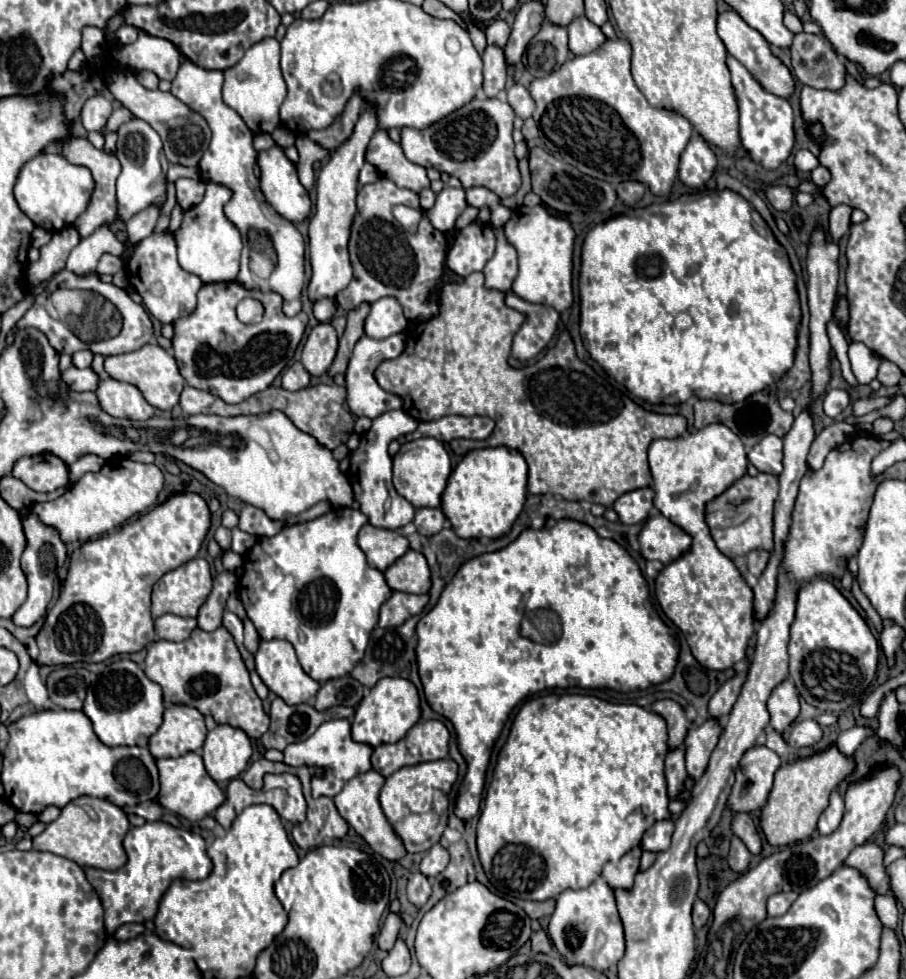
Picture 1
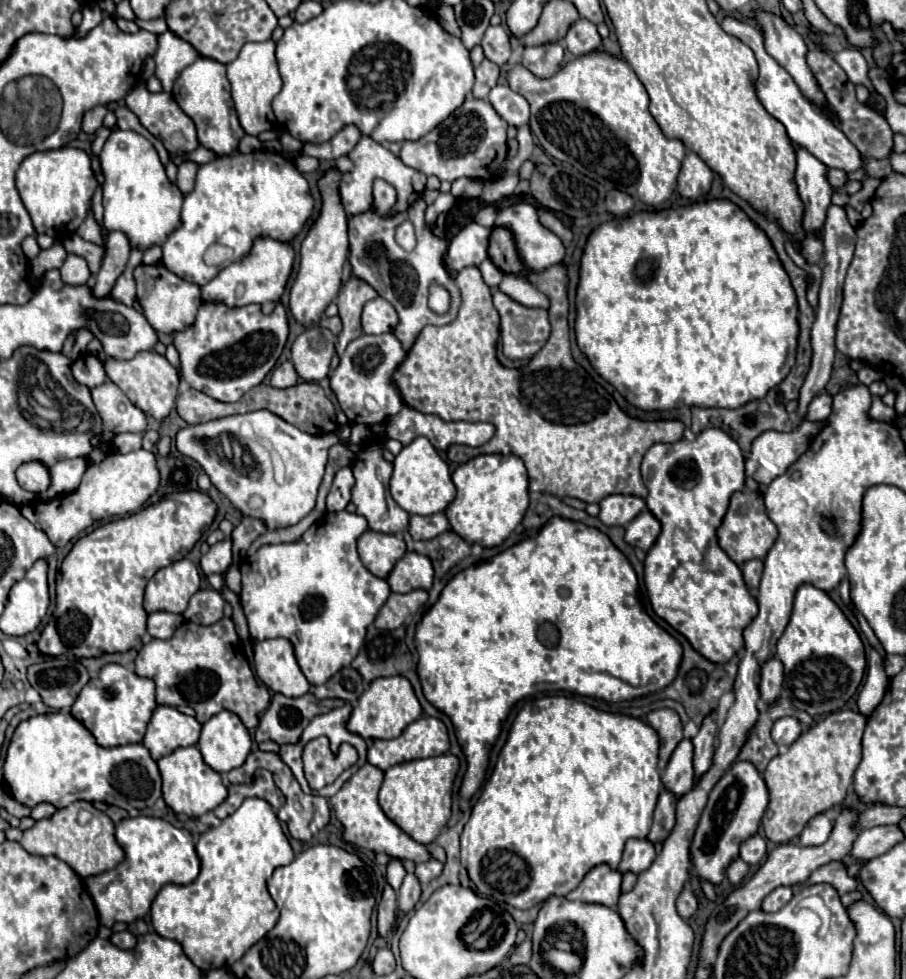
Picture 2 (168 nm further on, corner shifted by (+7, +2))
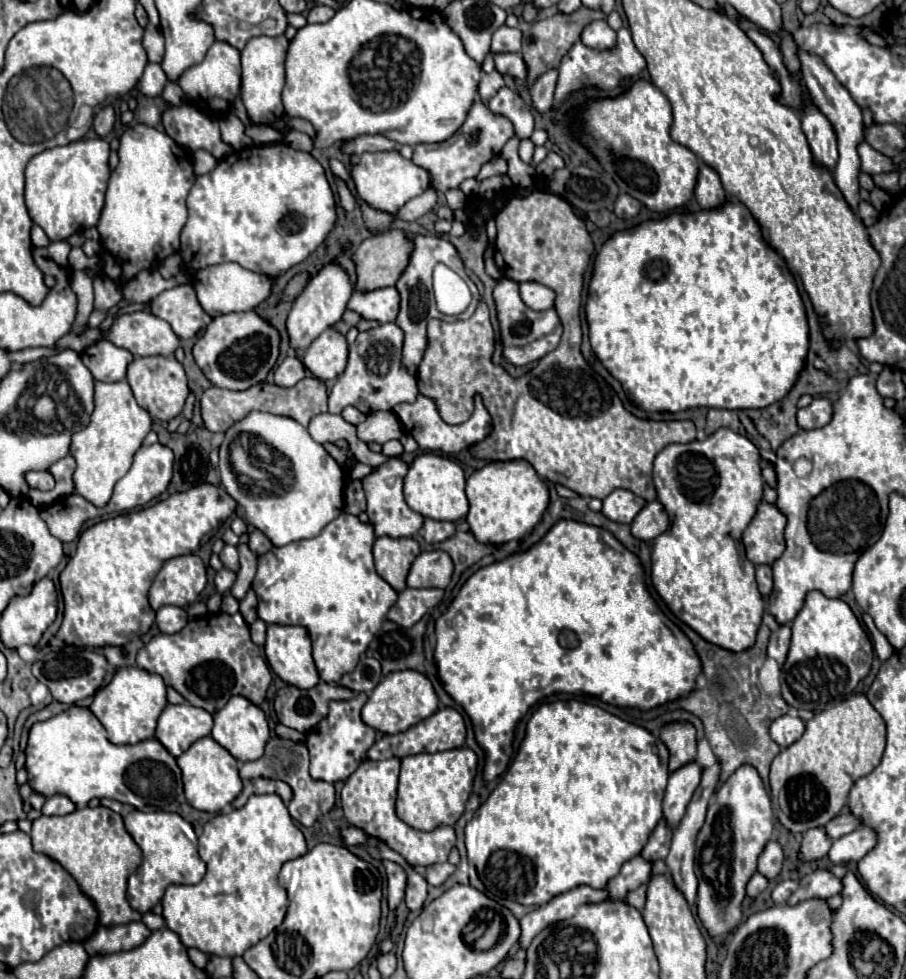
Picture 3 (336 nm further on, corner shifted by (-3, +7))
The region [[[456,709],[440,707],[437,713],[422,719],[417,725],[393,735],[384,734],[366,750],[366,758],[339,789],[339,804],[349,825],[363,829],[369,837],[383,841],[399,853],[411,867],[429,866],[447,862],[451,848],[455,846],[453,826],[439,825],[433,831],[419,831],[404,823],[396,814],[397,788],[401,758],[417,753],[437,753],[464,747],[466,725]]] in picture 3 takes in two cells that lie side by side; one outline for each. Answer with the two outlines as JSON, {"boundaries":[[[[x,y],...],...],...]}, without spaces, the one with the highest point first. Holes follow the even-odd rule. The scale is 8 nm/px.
{"boundaries":[[[[440,707],[437,713],[422,719],[417,725],[409,727],[393,735],[384,734],[380,740],[375,740],[366,750],[366,758],[373,760],[388,759],[390,757],[404,758],[417,753],[437,753],[464,747],[466,739],[466,725],[462,715],[456,709]]],[[[365,758],[360,766],[339,789],[339,804],[344,810],[344,818],[349,825],[363,829],[369,837],[383,841],[399,853],[411,867],[429,866],[447,862],[451,848],[455,846],[453,826],[439,825],[433,831],[419,831],[404,823],[396,814],[397,788],[401,758],[373,760]]]]}

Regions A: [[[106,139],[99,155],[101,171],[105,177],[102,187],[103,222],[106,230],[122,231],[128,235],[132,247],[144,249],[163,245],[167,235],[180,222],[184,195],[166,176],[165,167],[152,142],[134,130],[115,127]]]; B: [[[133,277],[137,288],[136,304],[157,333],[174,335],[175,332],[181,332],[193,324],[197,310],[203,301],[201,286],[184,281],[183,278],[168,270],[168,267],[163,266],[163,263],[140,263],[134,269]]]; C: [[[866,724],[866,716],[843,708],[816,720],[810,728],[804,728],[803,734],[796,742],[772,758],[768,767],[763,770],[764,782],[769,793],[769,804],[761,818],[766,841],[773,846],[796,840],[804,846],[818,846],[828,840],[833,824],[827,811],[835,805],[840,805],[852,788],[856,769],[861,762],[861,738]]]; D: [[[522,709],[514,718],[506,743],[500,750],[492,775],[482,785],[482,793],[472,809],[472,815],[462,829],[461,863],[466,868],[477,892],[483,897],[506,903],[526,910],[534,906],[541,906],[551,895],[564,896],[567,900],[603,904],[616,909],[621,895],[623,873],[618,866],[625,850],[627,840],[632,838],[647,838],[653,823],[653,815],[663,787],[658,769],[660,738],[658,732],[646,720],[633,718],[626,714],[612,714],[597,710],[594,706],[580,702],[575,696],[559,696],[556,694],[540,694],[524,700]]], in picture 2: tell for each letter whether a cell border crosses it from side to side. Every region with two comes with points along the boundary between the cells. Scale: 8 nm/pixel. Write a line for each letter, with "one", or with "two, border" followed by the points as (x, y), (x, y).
A: one
B: one
C: two, border (826, 812), (821, 811), (817, 813), (798, 834), (797, 840)
D: two, border (617, 867), (607, 863), (594, 865), (565, 897)

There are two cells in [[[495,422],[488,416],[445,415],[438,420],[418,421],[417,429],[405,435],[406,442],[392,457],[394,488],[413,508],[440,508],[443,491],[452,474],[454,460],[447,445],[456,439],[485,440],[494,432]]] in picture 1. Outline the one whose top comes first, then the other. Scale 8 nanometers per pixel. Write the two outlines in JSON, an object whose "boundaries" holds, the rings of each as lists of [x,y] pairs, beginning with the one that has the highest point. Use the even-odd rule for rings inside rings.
{"boundaries":[[[[445,415],[438,420],[418,421],[417,429],[405,435],[406,441],[430,437],[449,445],[456,439],[485,440],[494,432],[495,422],[488,416]]],[[[435,438],[406,441],[392,457],[392,483],[397,494],[405,498],[413,508],[440,508],[443,491],[454,466],[454,460],[451,464],[449,456],[452,458],[447,444]]]]}

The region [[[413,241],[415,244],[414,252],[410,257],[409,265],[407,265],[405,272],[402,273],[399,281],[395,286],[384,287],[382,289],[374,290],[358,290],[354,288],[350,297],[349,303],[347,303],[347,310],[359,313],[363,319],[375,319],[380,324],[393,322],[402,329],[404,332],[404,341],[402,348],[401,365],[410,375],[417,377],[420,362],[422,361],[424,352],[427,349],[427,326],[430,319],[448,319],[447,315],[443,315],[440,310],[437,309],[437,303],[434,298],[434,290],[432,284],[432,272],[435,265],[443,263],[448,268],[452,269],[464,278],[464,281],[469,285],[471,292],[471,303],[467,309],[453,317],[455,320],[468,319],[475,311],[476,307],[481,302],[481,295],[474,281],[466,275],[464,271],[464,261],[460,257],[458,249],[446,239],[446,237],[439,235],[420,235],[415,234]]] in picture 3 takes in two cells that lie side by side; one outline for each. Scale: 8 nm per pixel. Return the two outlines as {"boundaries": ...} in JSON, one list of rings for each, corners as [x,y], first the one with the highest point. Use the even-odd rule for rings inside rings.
{"boundaries":[[[[415,234],[413,236],[413,241],[415,244],[414,252],[412,252],[412,256],[410,257],[409,265],[407,265],[405,272],[402,273],[399,281],[396,282],[395,286],[398,290],[398,293],[401,298],[401,308],[400,314],[396,317],[393,323],[396,323],[402,332],[404,332],[404,341],[402,348],[402,357],[401,357],[401,365],[410,375],[413,377],[417,377],[418,369],[420,362],[422,361],[424,352],[427,349],[427,326],[428,321],[430,319],[440,319],[445,320],[448,319],[447,315],[443,315],[440,310],[437,309],[437,303],[434,298],[434,290],[432,284],[432,272],[435,268],[435,265],[438,263],[443,263],[447,265],[448,268],[452,269],[460,275],[460,277],[464,278],[464,281],[469,285],[469,289],[471,292],[471,303],[467,309],[453,317],[455,320],[465,320],[468,319],[475,311],[476,307],[481,302],[481,295],[479,290],[476,288],[477,286],[474,284],[474,281],[466,275],[466,271],[464,271],[464,261],[462,257],[460,257],[460,253],[458,249],[450,243],[446,239],[446,237],[439,235],[420,235]]],[[[396,286],[374,290],[354,288],[347,310],[359,313],[363,319],[375,319],[380,324],[394,322],[400,314],[401,298]]]]}

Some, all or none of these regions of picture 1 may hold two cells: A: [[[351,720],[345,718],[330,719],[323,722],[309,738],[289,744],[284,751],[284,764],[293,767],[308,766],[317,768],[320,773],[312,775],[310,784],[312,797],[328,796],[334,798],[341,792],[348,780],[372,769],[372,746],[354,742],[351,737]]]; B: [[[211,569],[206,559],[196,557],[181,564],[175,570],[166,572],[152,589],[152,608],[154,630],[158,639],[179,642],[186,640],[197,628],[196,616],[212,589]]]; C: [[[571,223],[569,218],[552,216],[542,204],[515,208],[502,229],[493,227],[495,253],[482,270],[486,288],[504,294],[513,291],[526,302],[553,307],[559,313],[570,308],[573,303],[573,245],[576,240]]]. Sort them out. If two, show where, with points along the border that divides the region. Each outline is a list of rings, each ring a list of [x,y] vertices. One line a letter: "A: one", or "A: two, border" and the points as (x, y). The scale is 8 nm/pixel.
A: one
B: two, border (195, 617), (165, 613), (154, 619)
C: two, border (502, 228), (504, 237), (517, 254), (517, 272), (512, 280), (511, 290)

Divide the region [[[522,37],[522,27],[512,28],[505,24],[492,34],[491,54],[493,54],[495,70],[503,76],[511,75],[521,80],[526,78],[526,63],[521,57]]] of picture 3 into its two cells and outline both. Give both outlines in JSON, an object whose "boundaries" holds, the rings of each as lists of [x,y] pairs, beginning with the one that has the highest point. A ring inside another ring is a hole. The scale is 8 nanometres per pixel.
{"boundaries":[[[[508,25],[498,27],[491,37],[491,54],[518,53],[521,54],[522,27],[512,28]]],[[[494,53],[493,60],[495,70],[498,70],[503,76],[511,75],[514,78],[525,80],[527,74],[526,63],[524,63],[521,54]]]]}

